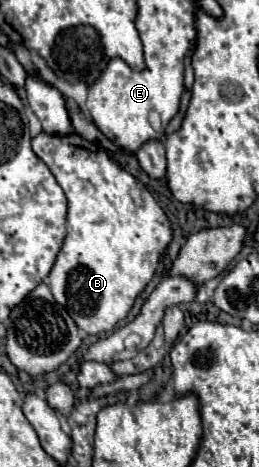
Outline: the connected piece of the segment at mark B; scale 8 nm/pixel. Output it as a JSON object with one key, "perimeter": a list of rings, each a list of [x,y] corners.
{"perimeter":[[[40,133],[40,135],[36,135],[36,137],[32,139],[32,151],[36,153],[36,157],[38,157],[40,161],[46,163],[46,167],[52,171],[52,175],[56,177],[58,185],[62,187],[62,191],[64,191],[64,195],[66,195],[66,199],[68,199],[66,237],[64,237],[62,249],[60,249],[60,253],[58,253],[58,257],[56,257],[56,263],[54,263],[50,275],[48,275],[48,285],[50,285],[50,289],[52,289],[52,295],[54,295],[54,299],[70,313],[70,317],[76,321],[76,325],[78,325],[80,329],[84,329],[86,333],[98,335],[98,333],[112,331],[118,321],[126,319],[126,315],[130,313],[130,309],[132,309],[132,305],[134,305],[134,299],[138,297],[140,291],[144,291],[144,287],[146,287],[148,281],[152,279],[152,275],[154,275],[154,271],[156,271],[156,265],[158,265],[158,257],[160,257],[162,251],[170,245],[170,241],[172,241],[170,221],[168,221],[168,217],[164,215],[164,211],[160,209],[160,205],[156,203],[156,199],[152,197],[152,193],[146,189],[144,183],[140,183],[132,173],[124,171],[118,163],[114,163],[114,161],[108,157],[106,149],[84,141],[84,139],[78,137],[76,133],[70,133],[70,135],[48,135],[48,133]]]}

